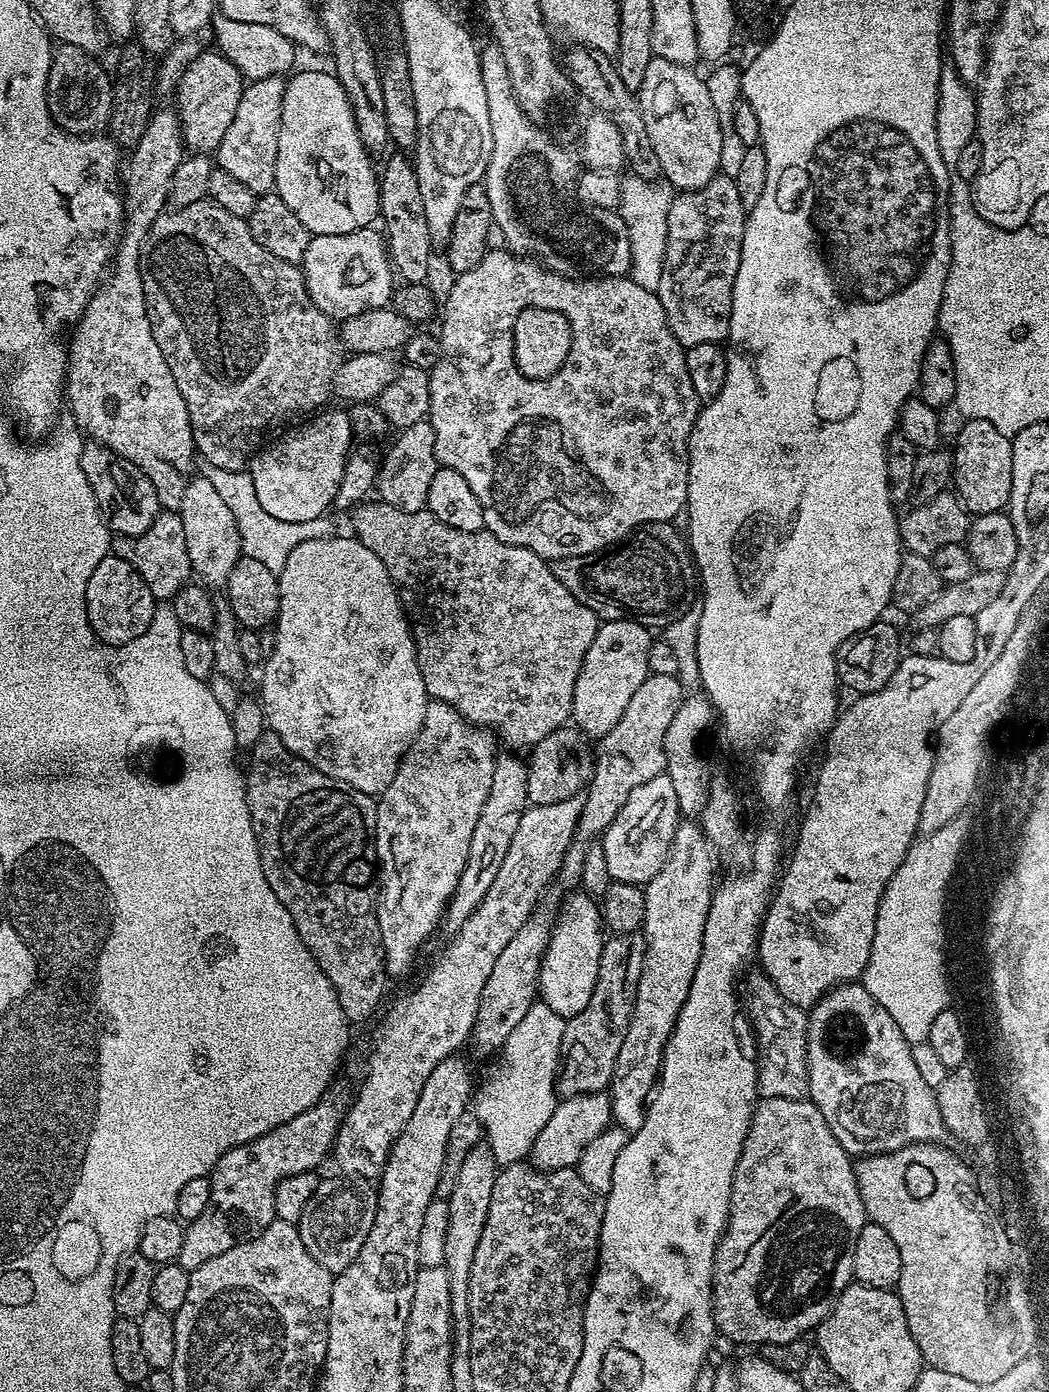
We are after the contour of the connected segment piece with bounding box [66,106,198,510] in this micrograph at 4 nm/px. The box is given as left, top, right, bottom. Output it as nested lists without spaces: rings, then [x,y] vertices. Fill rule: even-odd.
[[[160,106],[153,111],[146,130],[142,134],[142,138],[131,149],[132,157],[130,157],[129,160],[127,157],[126,160],[126,175],[122,180],[124,230],[120,234],[120,243],[116,246],[116,252],[112,255],[102,283],[97,287],[96,291],[92,293],[92,297],[88,300],[86,310],[80,315],[80,321],[76,323],[74,331],[71,333],[71,336],[73,335],[72,348],[70,344],[70,351],[66,356],[66,404],[67,407],[68,404],[72,407],[72,416],[76,419],[76,424],[88,435],[87,439],[89,441],[107,448],[111,455],[126,458],[134,466],[138,466],[138,470],[142,470],[142,474],[144,474],[154,486],[155,493],[158,494],[158,502],[160,503],[161,509],[176,510],[180,507],[183,491],[186,490],[188,481],[194,472],[192,459],[195,461],[198,453],[196,443],[192,437],[192,423],[190,422],[188,407],[186,406],[186,398],[182,398],[182,390],[178,390],[178,382],[174,382],[174,374],[170,374],[170,366],[166,366],[166,358],[162,358],[162,350],[158,350],[158,342],[154,342],[154,334],[150,330],[150,318],[146,310],[146,298],[142,290],[142,274],[140,273],[140,247],[144,245],[144,240],[148,237],[148,232],[154,226],[154,222],[158,219],[161,212],[165,211],[166,205],[168,204],[168,191],[174,178],[174,170],[178,170],[178,166],[186,159],[184,136],[180,132],[180,118],[171,107],[164,107],[168,106]]]

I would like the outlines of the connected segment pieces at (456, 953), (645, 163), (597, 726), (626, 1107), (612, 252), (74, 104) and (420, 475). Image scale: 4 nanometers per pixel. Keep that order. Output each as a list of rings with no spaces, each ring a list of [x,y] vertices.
[[[577,794],[550,806],[534,804],[527,808],[522,814],[522,822],[518,822],[518,830],[510,841],[510,851],[506,853],[506,858],[494,877],[494,883],[490,890],[486,890],[482,902],[478,902],[474,914],[470,914],[470,918],[466,918],[466,922],[462,922],[460,929],[449,939],[452,941],[433,962],[428,977],[409,996],[402,997],[393,1006],[392,1017],[377,1034],[376,1045],[368,1056],[368,1073],[365,1074],[360,1088],[358,1084],[355,1089],[352,1105],[344,1115],[344,1121],[340,1123],[336,1135],[334,1160],[336,1156],[336,1164],[340,1167],[337,1169],[343,1175],[369,1182],[379,1181],[398,1134],[402,1134],[406,1122],[410,1122],[410,1114],[414,1114],[414,1106],[418,1106],[418,1094],[422,1094],[426,1078],[430,1078],[430,1073],[434,1071],[434,1066],[438,1066],[438,1062],[459,1053],[460,1047],[469,1043],[472,1027],[478,1016],[478,1002],[482,1002],[482,986],[486,986],[486,978],[490,978],[490,969],[494,967],[498,954],[502,954],[502,949],[510,943],[510,938],[514,938],[514,934],[522,930],[522,926],[536,911],[541,903],[540,895],[543,894],[544,887],[552,879],[557,879],[566,850],[576,833],[583,805],[584,796]]]
[[[572,46],[565,56],[562,56],[562,64],[566,69],[569,80],[572,81],[573,89],[584,96],[588,96],[591,106],[597,112],[603,112],[610,117],[614,126],[618,126],[618,134],[622,134],[622,150],[625,161],[630,162],[630,172],[633,176],[641,176],[647,180],[661,179],[661,170],[658,157],[650,146],[649,135],[646,134],[645,119],[642,118],[637,97],[618,78],[618,70],[613,57],[602,54],[593,48],[581,48]]]
[[[634,618],[601,623],[594,634],[594,642],[590,642],[590,650],[586,650],[586,658],[578,670],[578,680],[574,682],[570,720],[585,736],[599,738],[618,726],[618,718],[622,718],[631,696],[650,675],[648,659],[653,639],[653,633]]]
[[[692,818],[681,819],[674,830],[674,842],[662,870],[654,874],[649,884],[643,885],[646,914],[642,925],[642,974],[638,978],[626,1042],[622,1042],[622,1050],[618,1050],[618,1062],[614,1062],[610,1085],[613,1121],[629,1134],[642,1126],[648,1101],[660,1075],[664,1047],[690,994],[690,982],[704,949],[704,927],[714,891],[711,851],[713,849],[699,823]]]
[[[488,42],[488,45],[480,48],[480,73],[482,86],[486,86],[486,111],[490,114],[490,131],[494,134],[494,151],[490,154],[490,166],[484,175],[482,187],[486,190],[486,198],[490,202],[495,231],[498,236],[500,232],[501,238],[508,243],[505,244],[507,251],[531,258],[543,264],[549,272],[557,272],[560,276],[628,276],[632,263],[626,222],[622,222],[619,211],[597,208],[591,212],[574,203],[578,177],[577,157],[573,153],[572,157],[562,145],[551,144],[548,141],[549,133],[538,127],[536,122],[523,112],[514,94],[509,71],[506,70],[506,61],[502,58],[502,50],[495,42]]]
[[[60,44],[52,53],[48,75],[48,109],[54,122],[69,136],[91,136],[108,128],[112,116],[112,89],[114,80],[104,73],[93,53],[78,46]]]
[[[427,420],[414,422],[414,426],[399,429],[396,441],[388,453],[384,452],[375,482],[375,491],[385,504],[407,512],[425,511],[430,494],[430,481],[434,478],[438,461],[434,450],[434,430]]]

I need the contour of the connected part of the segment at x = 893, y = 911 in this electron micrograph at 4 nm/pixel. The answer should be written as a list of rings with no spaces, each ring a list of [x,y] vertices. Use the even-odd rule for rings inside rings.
[[[953,822],[913,840],[902,866],[890,878],[878,906],[874,926],[874,942],[870,946],[870,962],[862,977],[864,988],[898,1022],[898,1030],[911,1045],[922,1044],[930,1034],[930,1025],[944,1009],[944,980],[940,980],[940,896],[944,896],[944,880],[952,872],[952,860],[961,860],[966,837],[965,825]]]

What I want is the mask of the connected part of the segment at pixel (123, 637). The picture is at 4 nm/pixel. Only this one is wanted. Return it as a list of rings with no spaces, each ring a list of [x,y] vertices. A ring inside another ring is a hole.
[[[109,552],[95,566],[86,584],[84,609],[95,636],[106,645],[128,645],[141,637],[153,621],[158,601],[130,562]]]

